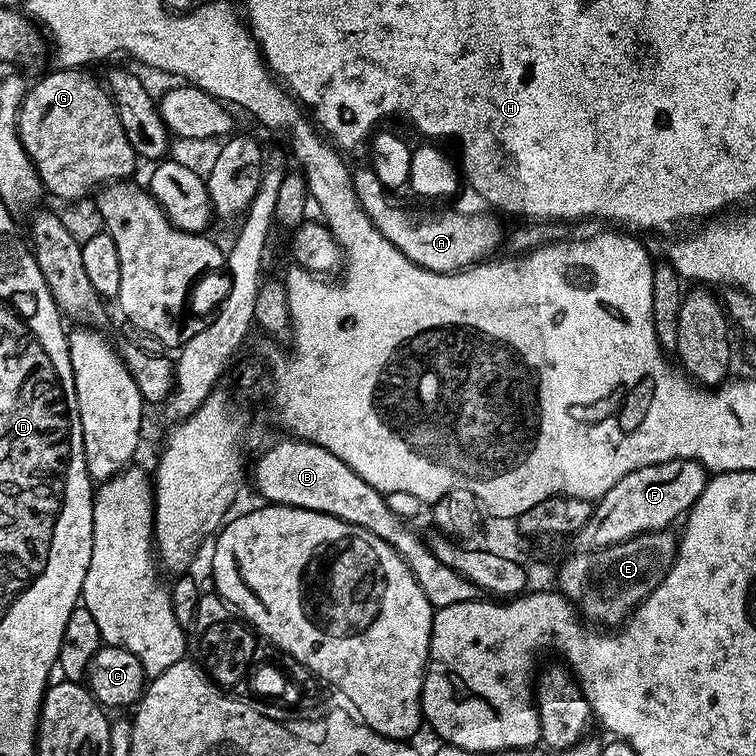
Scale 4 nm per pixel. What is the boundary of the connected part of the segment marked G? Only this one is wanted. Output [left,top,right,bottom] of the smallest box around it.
[19,68,126,202]

